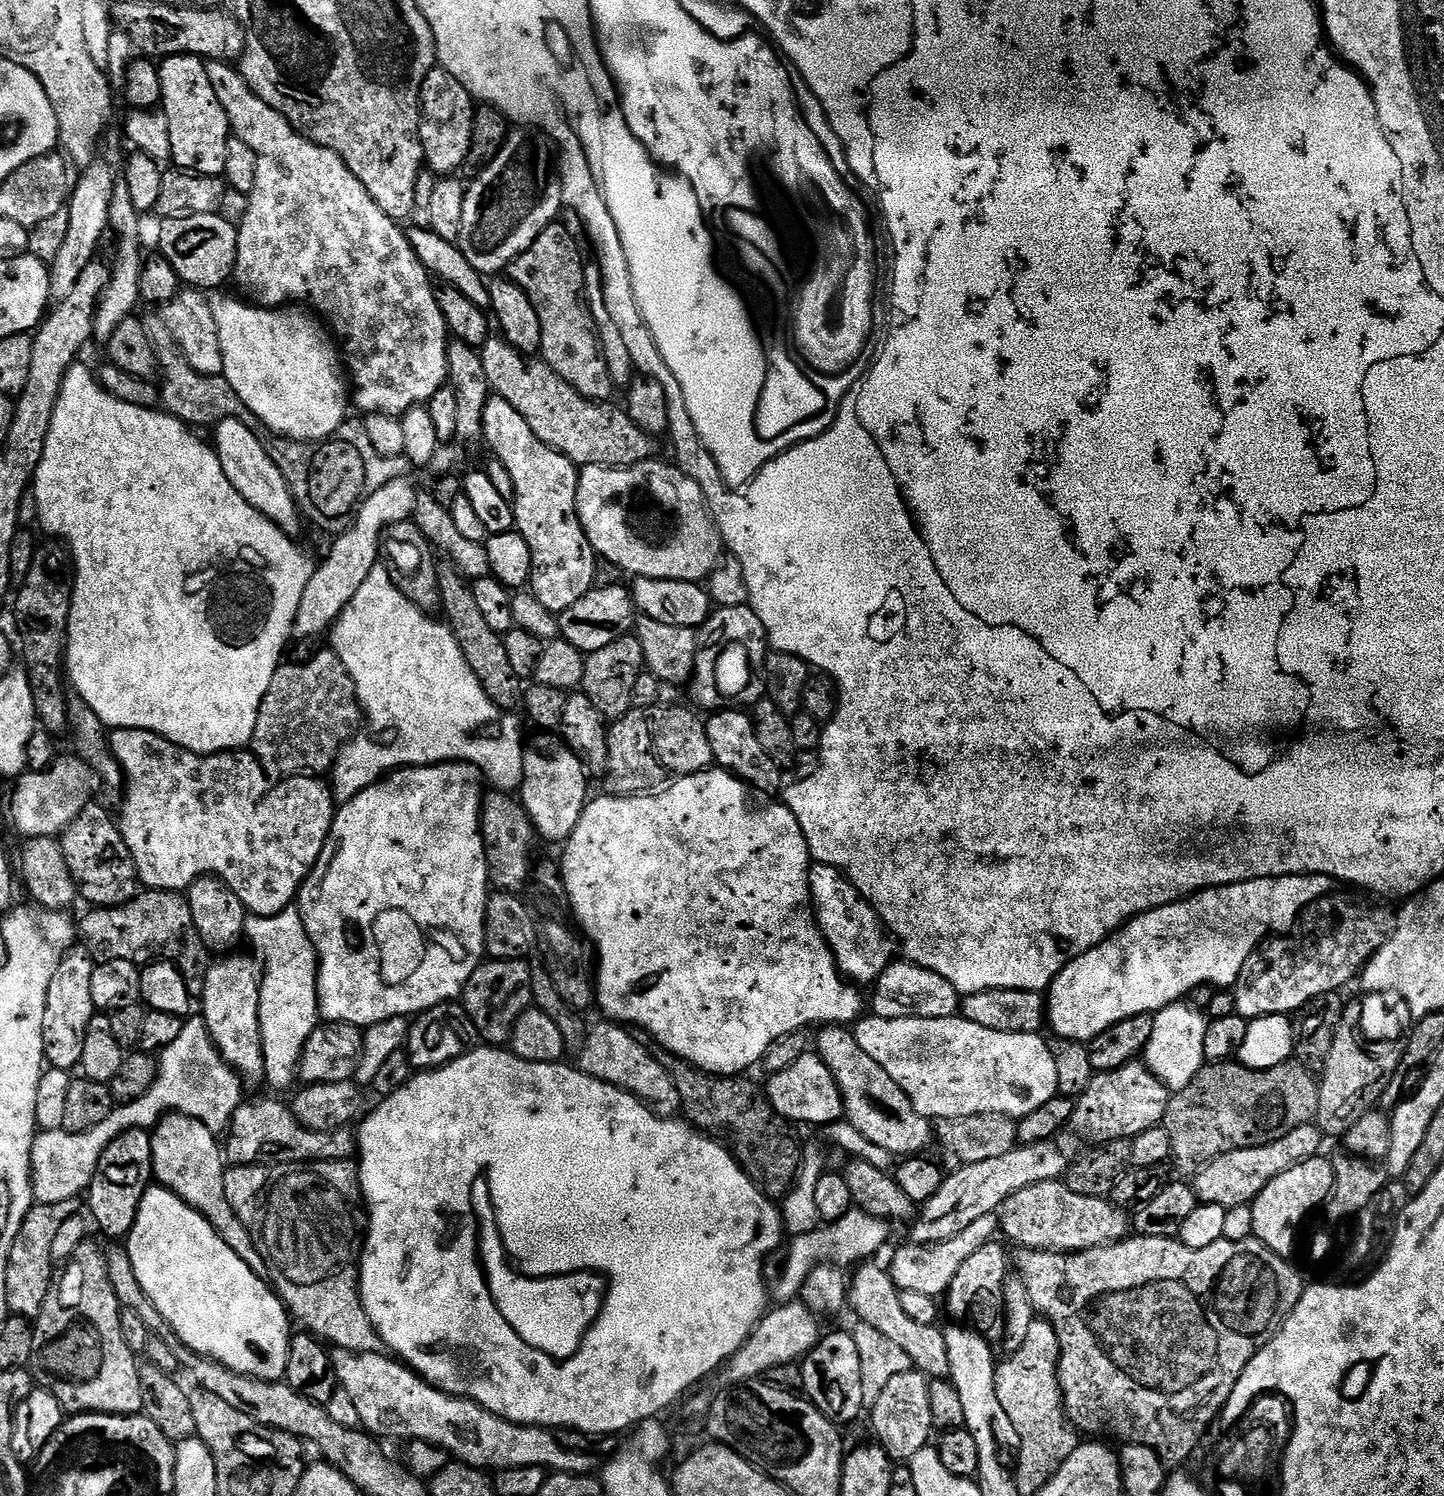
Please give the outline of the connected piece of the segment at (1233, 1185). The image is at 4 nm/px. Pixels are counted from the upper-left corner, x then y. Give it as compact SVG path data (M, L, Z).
M1310 1123L1298 1126L1298 1130L1290 1130L1286 1138L1278 1138L1269 1144L1257 1148L1230 1150L1216 1156L1197 1171L1200 1172L1196 1180L1194 1179L1197 1201L1202 1204L1217 1204L1226 1209L1243 1204L1251 1205L1259 1192L1270 1182L1274 1182L1274 1178L1278 1178L1278 1174L1286 1174L1286 1170L1321 1155L1323 1148L1320 1147L1324 1143L1324 1133L1315 1123Z

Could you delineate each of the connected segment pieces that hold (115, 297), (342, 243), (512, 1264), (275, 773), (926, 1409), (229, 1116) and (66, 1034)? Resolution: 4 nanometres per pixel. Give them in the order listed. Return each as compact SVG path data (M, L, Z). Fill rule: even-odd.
M120 182L113 187L112 201L108 210L108 222L111 231L120 235L120 241L116 244L116 264L111 265L112 277L106 286L106 290L100 296L100 304L96 307L96 317L92 323L93 337L100 342L107 342L110 334L118 330L118 322L122 322L127 316L137 311L136 304L140 299L140 269L142 267L142 255L140 256L140 220L141 213L130 202L130 194L124 183Z
M209 60L206 67L210 86L214 86L214 94L218 94L218 102L222 102L222 110L226 110L229 129L234 133L235 139L246 142L246 146L250 146L250 150L254 150L254 154L258 158L258 174L254 174L254 186L252 191L247 193L246 218L242 218L242 222L236 229L238 258L236 259L234 284L245 292L243 295L251 303L261 308L279 308L291 305L293 302L300 302L296 300L305 300L309 304L305 304L309 309L315 310L323 317L342 349L342 356L346 361L347 371L350 373L351 387L352 384L356 387L354 404L355 407L357 404L361 408L361 413L381 412L387 416L399 418L404 415L406 410L427 405L428 400L434 398L434 394L438 394L438 390L445 387L448 380L447 350L450 333L442 310L436 301L433 277L424 269L422 262L414 254L405 229L397 221L391 220L380 209L378 202L374 202L374 198L370 198L370 194L366 194L366 186L362 186L362 182L358 182L358 178L354 178L354 174L350 174L350 166L346 166L346 162L342 162L342 158L338 158L338 154L334 154L334 150L326 150L307 140L285 116L278 114L278 110L274 110L266 102L262 102L262 98L258 98L258 94L254 94L254 90L231 63Z
M484 1164L484 1168L476 1168L476 1176L472 1176L472 1188L468 1188L468 1212L472 1212L472 1228L476 1228L476 1232L472 1232L472 1240L476 1240L476 1268L480 1268L480 1280L484 1280L484 1292L488 1292L488 1300L492 1300L492 1308L496 1308L496 1316L500 1316L500 1320L508 1324L508 1332L512 1332L512 1336L516 1336L516 1340L520 1340L524 1348L532 1348L536 1356L544 1356L548 1364L556 1364L556 1368L564 1372L564 1364L572 1364L572 1360L576 1360L576 1356L584 1352L584 1344L588 1344L588 1336L592 1336L592 1332L596 1332L596 1324L604 1320L604 1308L608 1308L608 1300L612 1300L612 1288L616 1288L616 1276L612 1276L608 1268L564 1268L564 1272L528 1272L528 1268L524 1268L524 1260L520 1260L520 1256L516 1256L516 1252L508 1248L508 1236L504 1236L504 1224L500 1224L500 1208L496 1208L496 1192L492 1192L492 1164ZM484 1220L492 1220L492 1232L500 1236L500 1252L504 1252L504 1264L508 1264L508 1272L512 1272L516 1280L532 1280L532 1284L548 1284L548 1280L572 1280L572 1276L592 1276L592 1280L600 1280L600 1308L596 1308L596 1316L592 1316L592 1324L588 1324L588 1328L580 1332L580 1344L576 1344L576 1348L572 1348L568 1356L556 1356L556 1352L544 1352L544 1348L536 1348L536 1344L532 1344L532 1340L524 1340L524 1336L520 1336L520 1328L516 1328L516 1324L512 1324L512 1320L504 1316L504 1308L500 1308L500 1300L496 1300L496 1292L492 1292L492 1272L488 1272L488 1260L482 1259Z
M317 651L307 657L305 664L281 663L277 668L266 694L262 698L262 706L258 710L258 722L254 726L250 751L256 761L272 778L289 776L319 777L336 763L336 753L357 735L362 728L360 699L356 697L356 683L344 665L344 657L339 651Z
M913 1370L906 1374L898 1374L886 1385L886 1390L878 1394L878 1402L871 1405L872 1428L876 1431L875 1439L885 1448L896 1462L909 1462L914 1458L918 1451L929 1447L928 1440L934 1435L932 1419L930 1418L930 1380L923 1373Z
M185 1019L182 1034L159 1053L158 1075L154 1086L137 1100L113 1107L110 1118L92 1132L37 1131L32 1144L32 1194L35 1203L53 1204L75 1200L92 1183L98 1162L114 1138L131 1128L155 1129L165 1116L181 1112L201 1120L212 1132L220 1134L234 1118L234 1112L245 1099L245 1085L240 1075L222 1058L203 1019Z
M65 955L60 962L60 969L54 974L54 982L50 982L46 1014L44 1015L44 1058L51 1067L72 1070L79 1065L82 1058L82 1046L86 1038L86 1030L94 1015L90 998L90 978L93 961L87 955Z

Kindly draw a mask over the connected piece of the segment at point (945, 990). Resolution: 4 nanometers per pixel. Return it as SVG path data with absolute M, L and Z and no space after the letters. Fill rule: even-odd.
M893 962L876 979L871 989L870 1008L882 1018L950 1018L962 1008L962 997L956 988L942 974L923 968L911 962Z

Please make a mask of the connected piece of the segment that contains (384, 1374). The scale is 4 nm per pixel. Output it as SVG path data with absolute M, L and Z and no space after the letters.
M332 1348L330 1355L339 1391L350 1394L358 1410L360 1428L377 1438L432 1444L443 1448L459 1463L485 1470L538 1466L552 1474L565 1472L571 1476L591 1476L597 1471L591 1451L562 1446L555 1431L515 1424L472 1400L447 1396L399 1359L381 1351L347 1352Z

